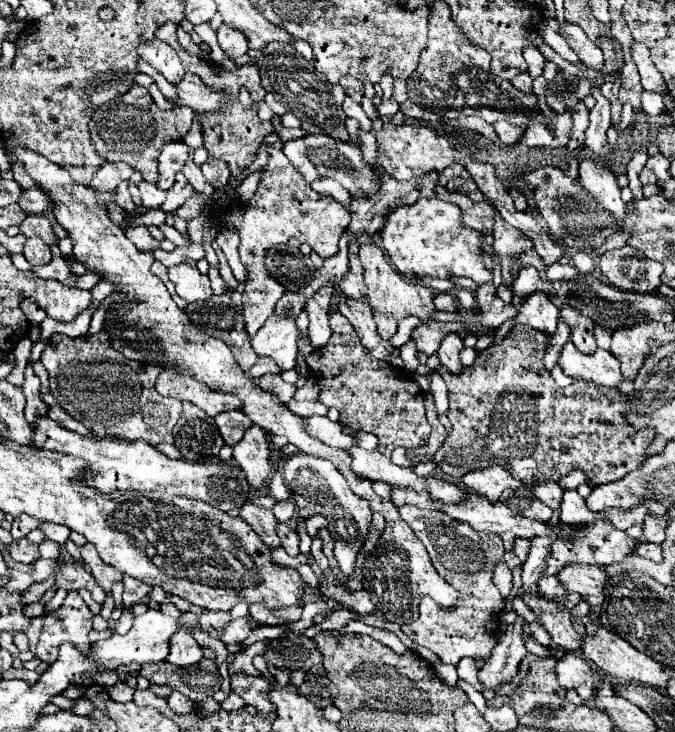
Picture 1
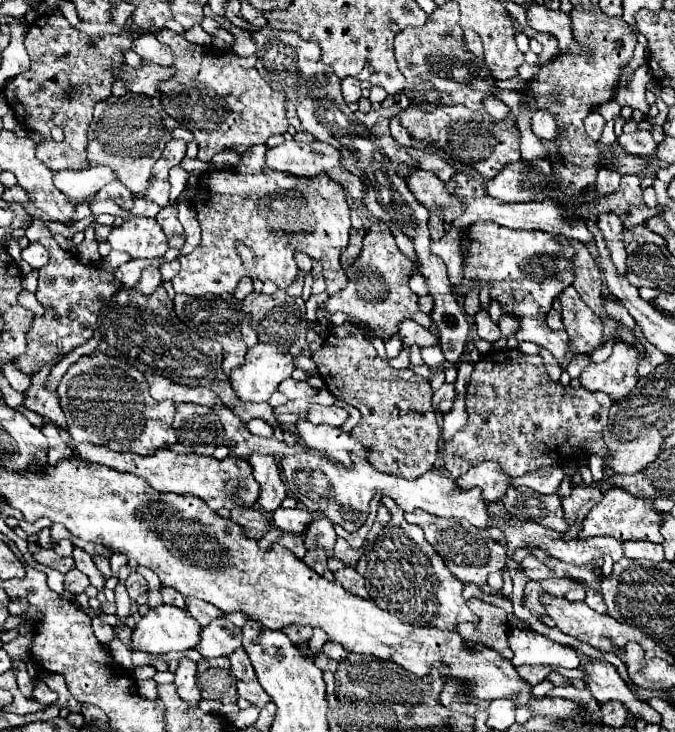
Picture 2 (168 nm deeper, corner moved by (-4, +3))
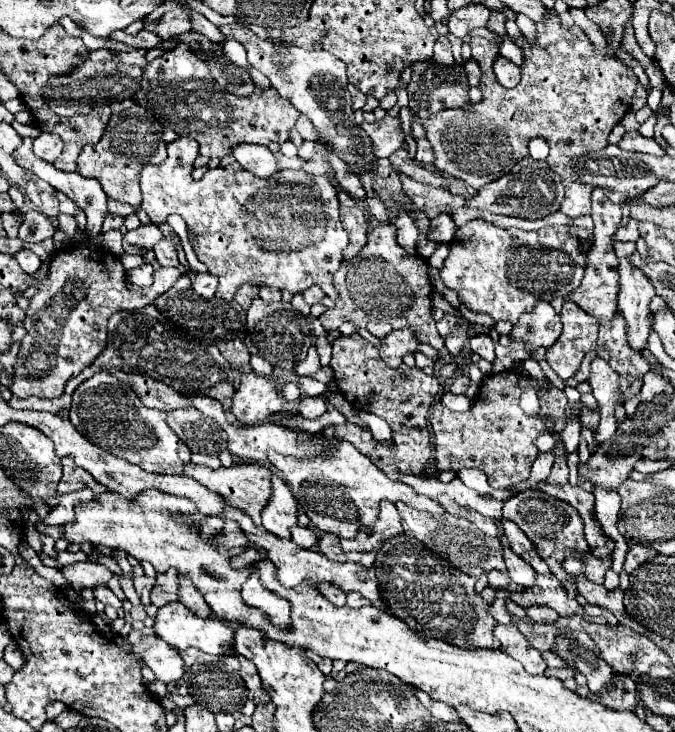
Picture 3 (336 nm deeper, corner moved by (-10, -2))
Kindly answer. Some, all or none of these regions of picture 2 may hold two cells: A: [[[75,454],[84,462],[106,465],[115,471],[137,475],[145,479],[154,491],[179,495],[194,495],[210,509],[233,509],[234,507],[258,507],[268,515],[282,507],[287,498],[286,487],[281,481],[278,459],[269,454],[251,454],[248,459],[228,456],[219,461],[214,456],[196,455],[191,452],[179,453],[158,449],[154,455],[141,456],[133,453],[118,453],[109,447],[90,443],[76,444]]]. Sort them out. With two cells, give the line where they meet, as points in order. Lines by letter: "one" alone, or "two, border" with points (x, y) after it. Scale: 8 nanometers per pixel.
A: two, border (248, 459), (252, 475), (259, 485), (259, 494), (256, 499), (257, 506)

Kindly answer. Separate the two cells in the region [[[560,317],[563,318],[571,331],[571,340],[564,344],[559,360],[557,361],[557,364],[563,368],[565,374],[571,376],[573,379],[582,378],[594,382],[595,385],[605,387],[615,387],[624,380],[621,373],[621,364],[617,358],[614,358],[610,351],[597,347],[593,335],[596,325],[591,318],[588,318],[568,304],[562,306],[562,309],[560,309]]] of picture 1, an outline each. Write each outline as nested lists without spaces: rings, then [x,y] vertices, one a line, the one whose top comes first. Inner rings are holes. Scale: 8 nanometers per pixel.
[[[566,304],[560,309],[560,317],[570,328],[571,340],[582,354],[591,355],[598,349],[593,330],[595,329],[594,321],[588,318],[580,311],[575,310]]]
[[[567,342],[562,347],[557,364],[565,374],[573,379],[582,378],[605,387],[617,386],[624,377],[621,364],[610,351],[598,348],[591,355],[582,354],[573,342]]]

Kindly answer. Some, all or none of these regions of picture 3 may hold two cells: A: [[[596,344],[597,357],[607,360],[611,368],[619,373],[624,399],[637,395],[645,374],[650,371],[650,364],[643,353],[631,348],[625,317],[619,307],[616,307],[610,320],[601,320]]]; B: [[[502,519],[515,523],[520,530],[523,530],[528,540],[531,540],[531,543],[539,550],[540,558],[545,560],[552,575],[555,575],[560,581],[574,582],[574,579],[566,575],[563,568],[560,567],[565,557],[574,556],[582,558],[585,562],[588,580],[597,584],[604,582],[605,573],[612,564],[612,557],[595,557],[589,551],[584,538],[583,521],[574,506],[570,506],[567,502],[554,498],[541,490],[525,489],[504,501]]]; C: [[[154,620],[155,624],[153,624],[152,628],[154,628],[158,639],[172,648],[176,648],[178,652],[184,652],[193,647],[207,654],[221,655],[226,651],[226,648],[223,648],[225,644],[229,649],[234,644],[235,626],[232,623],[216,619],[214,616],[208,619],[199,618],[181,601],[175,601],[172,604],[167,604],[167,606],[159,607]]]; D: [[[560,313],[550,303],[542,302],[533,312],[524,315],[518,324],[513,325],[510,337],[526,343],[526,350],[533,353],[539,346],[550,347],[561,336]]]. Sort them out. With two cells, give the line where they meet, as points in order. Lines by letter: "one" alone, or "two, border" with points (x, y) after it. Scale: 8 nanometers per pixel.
A: one
B: one
C: one
D: one

